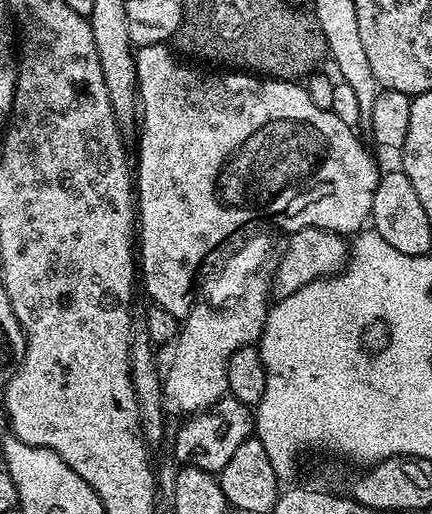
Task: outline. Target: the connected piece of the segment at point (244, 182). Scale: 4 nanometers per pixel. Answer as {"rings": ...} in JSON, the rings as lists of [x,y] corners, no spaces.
{"rings":[[[165,43],[160,44],[149,44],[143,48],[138,48],[135,58],[134,65],[136,66],[136,74],[138,75],[138,98],[140,101],[140,127],[137,129],[138,132],[138,168],[136,164],[136,248],[140,253],[140,284],[146,287],[146,292],[150,295],[149,299],[156,306],[164,306],[164,310],[168,310],[168,314],[175,316],[179,322],[185,320],[187,314],[196,303],[196,296],[194,297],[190,291],[195,291],[196,288],[196,275],[197,271],[194,265],[202,256],[203,252],[206,252],[211,245],[215,244],[215,241],[221,240],[222,236],[225,236],[230,229],[235,228],[235,225],[242,224],[244,220],[249,220],[251,216],[258,216],[258,213],[274,212],[276,215],[283,215],[288,213],[290,208],[290,218],[288,214],[288,220],[294,223],[295,229],[299,228],[319,228],[320,230],[328,230],[329,232],[336,232],[339,236],[349,237],[351,234],[357,234],[367,227],[368,221],[370,220],[370,211],[372,210],[372,198],[376,198],[376,186],[378,185],[378,177],[380,175],[380,169],[376,161],[370,157],[370,152],[365,148],[364,145],[358,141],[358,132],[355,129],[344,126],[344,122],[340,122],[340,118],[336,118],[336,114],[332,114],[329,108],[321,108],[316,106],[316,102],[312,102],[312,98],[308,98],[305,87],[301,83],[291,82],[289,80],[272,80],[269,78],[263,78],[261,76],[255,76],[253,74],[247,74],[241,70],[210,70],[205,76],[198,68],[189,68]]]}

